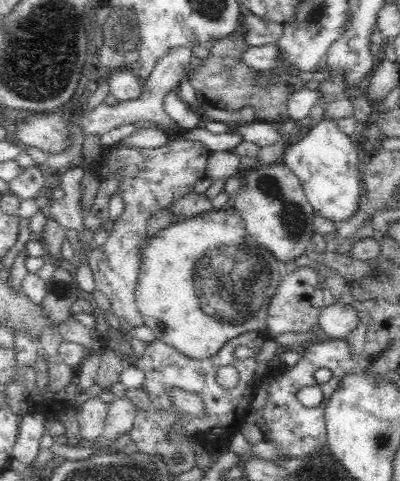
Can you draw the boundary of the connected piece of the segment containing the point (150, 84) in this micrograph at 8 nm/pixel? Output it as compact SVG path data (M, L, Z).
M190 47L171 48L162 58L158 59L153 71L142 81L142 92L138 98L126 101L118 101L114 106L102 103L93 110L78 116L79 126L85 138L88 136L102 137L109 131L126 124L137 124L138 122L152 122L156 127L166 130L174 128L177 124L164 110L164 98L173 91L176 91L179 83L187 78L188 73L184 71L184 66L192 58Z

